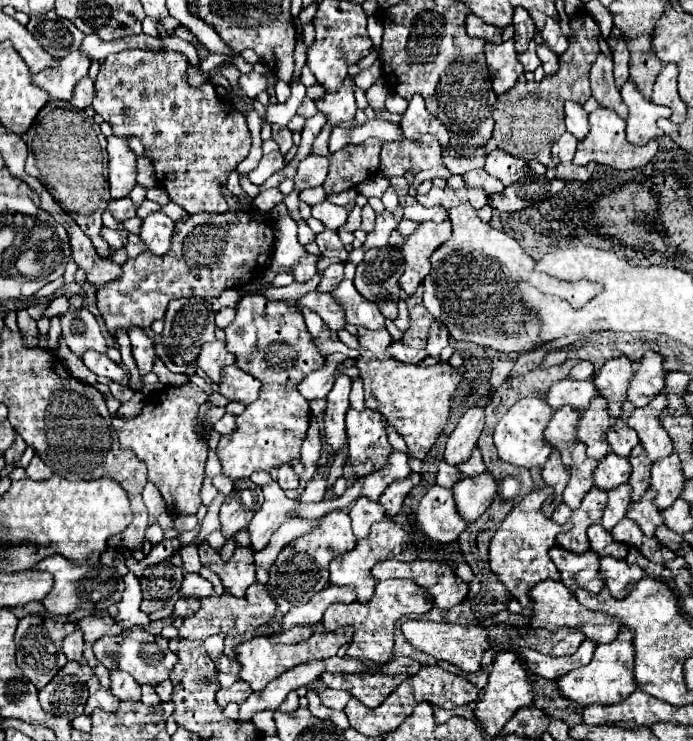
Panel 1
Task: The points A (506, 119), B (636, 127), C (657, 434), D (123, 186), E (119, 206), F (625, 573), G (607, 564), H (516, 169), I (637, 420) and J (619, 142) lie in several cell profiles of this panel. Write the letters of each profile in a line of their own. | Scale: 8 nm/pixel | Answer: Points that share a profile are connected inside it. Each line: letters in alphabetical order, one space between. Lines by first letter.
A
B
C I
D
E
F G
H
J

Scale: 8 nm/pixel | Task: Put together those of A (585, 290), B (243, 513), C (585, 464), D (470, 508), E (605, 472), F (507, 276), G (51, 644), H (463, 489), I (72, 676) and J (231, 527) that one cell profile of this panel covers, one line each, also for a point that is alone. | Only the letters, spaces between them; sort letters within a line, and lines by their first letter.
A F
B J
C
D H
E
G
I

